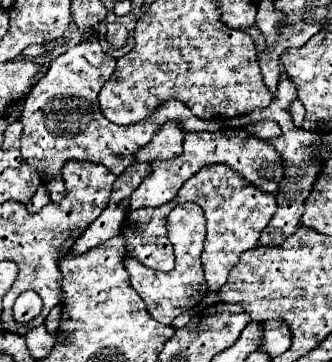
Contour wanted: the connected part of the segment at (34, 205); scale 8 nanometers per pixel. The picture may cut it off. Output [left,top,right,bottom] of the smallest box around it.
[26,187,50,213]

